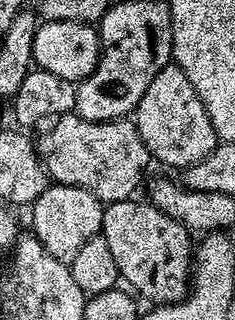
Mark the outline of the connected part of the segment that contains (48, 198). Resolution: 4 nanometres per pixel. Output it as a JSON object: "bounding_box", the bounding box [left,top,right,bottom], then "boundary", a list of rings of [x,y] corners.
{"bounding_box":[29,182,104,265],"boundary":[[[54,182],[48,183],[47,189],[29,206],[31,212],[30,231],[65,265],[70,265],[73,258],[81,251],[81,246],[89,238],[100,235],[103,231],[104,201],[97,199],[89,190],[81,186],[65,186]]]}

